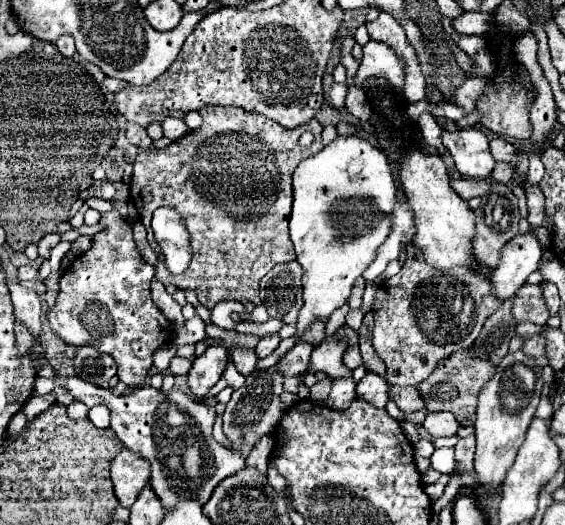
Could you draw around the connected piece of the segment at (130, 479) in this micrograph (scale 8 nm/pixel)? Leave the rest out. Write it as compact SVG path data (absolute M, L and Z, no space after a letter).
M123 448L113 458L111 478L115 486L115 496L121 506L129 508L137 500L141 488L149 482L149 472L151 472L149 462L127 448Z

